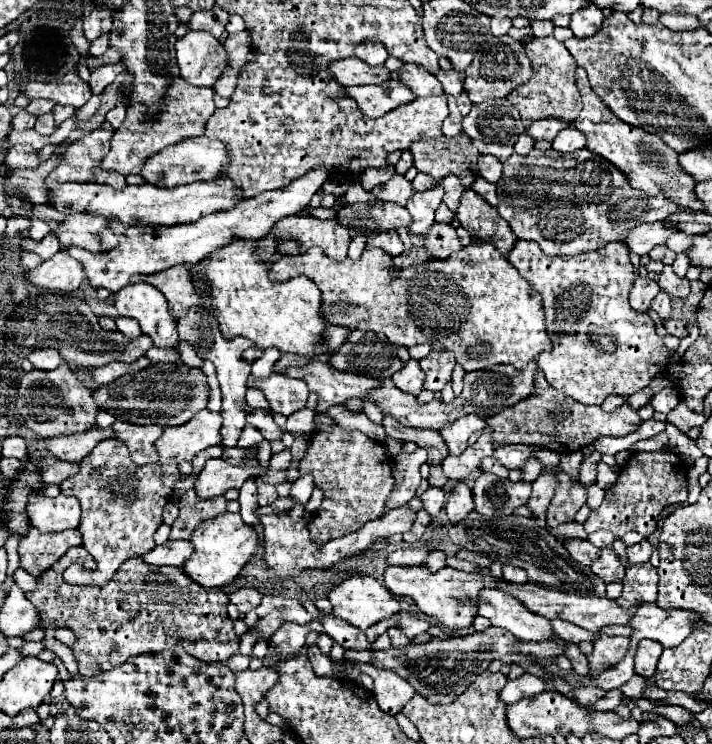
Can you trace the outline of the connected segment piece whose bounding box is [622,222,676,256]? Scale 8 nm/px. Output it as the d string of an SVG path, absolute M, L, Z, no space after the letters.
M654 222L654 224L648 224L648 226L638 226L638 232L636 234L628 234L622 242L628 246L630 252L634 252L638 256L644 256L654 246L664 244L666 238L672 232L676 232L676 230L662 226L662 222Z

